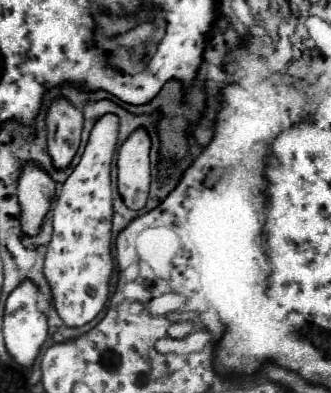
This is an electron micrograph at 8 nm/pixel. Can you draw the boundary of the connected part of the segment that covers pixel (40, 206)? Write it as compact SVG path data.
M26 165L18 179L18 201L20 201L20 223L22 233L36 237L42 229L42 221L50 209L54 197L54 181L36 165Z

